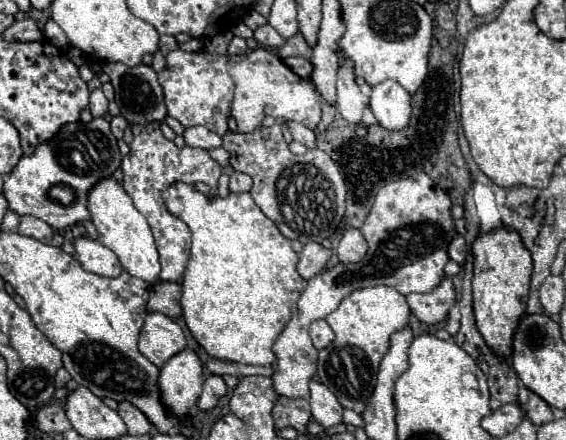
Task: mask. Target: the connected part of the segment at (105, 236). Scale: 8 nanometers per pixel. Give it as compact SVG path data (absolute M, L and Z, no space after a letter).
M113 177L101 179L99 183L95 183L95 187L91 187L91 191L87 193L87 209L91 213L93 225L97 227L99 241L119 257L123 269L147 283L157 281L161 265L147 219L135 209L131 197Z

